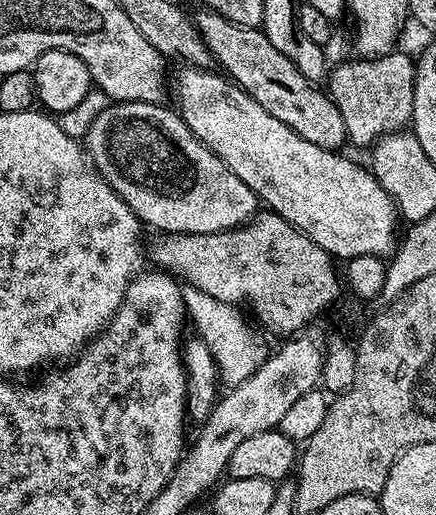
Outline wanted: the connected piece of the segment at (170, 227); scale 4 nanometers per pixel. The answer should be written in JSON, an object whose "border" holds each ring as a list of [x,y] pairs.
{"border":[[[113,102],[104,112],[99,113],[98,117],[94,118],[88,132],[82,138],[82,142],[88,152],[88,158],[95,165],[96,172],[106,180],[110,185],[110,189],[114,189],[114,193],[118,193],[118,197],[122,197],[122,201],[126,201],[126,205],[130,205],[130,209],[139,217],[141,224],[148,226],[149,223],[150,226],[157,227],[160,230],[157,232],[171,233],[173,235],[205,235],[206,233],[229,231],[232,227],[241,227],[253,215],[257,214],[258,200],[256,194],[252,192],[250,185],[246,185],[246,181],[242,181],[242,177],[235,175],[201,139],[194,137],[194,133],[185,125],[179,114],[171,106],[169,107],[158,103]]]}

